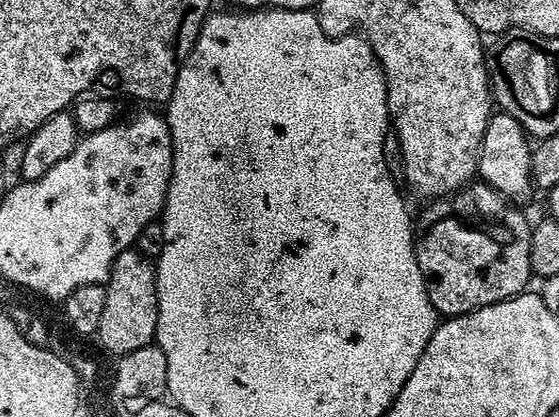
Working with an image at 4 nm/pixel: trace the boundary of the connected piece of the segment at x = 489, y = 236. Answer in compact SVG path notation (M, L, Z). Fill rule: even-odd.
M477 180L460 190L428 203L429 207L415 222L417 259L425 277L425 287L438 315L469 314L496 302L516 298L531 279L531 222L528 222L514 203L484 181Z

